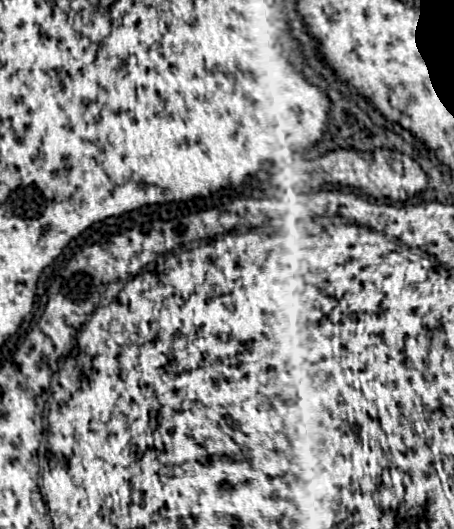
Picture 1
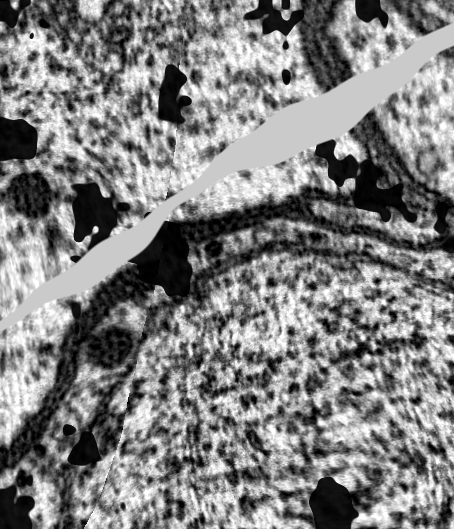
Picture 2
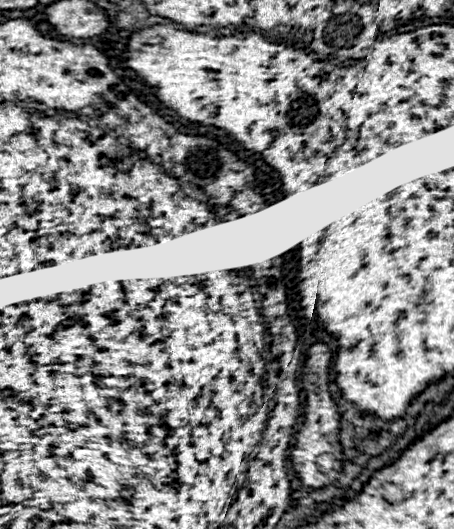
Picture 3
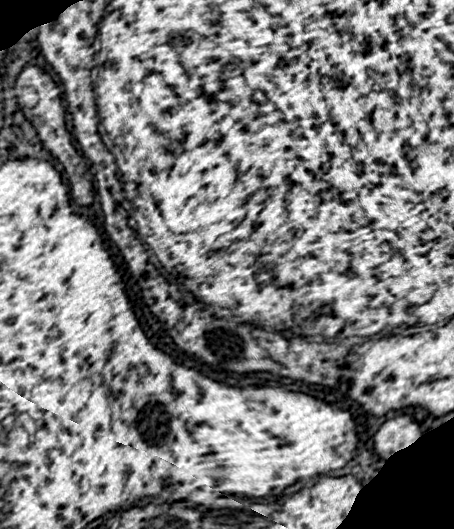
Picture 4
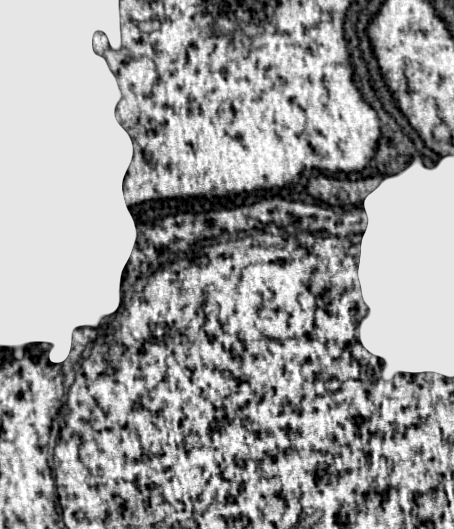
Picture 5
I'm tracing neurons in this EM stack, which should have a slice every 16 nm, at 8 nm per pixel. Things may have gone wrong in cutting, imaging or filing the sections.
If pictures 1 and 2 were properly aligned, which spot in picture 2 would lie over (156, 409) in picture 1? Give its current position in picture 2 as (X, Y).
(195, 425)

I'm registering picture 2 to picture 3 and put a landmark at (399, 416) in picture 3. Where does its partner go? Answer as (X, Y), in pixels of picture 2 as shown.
(366, 145)

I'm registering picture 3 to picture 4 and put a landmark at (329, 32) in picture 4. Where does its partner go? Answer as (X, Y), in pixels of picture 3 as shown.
(6, 436)

